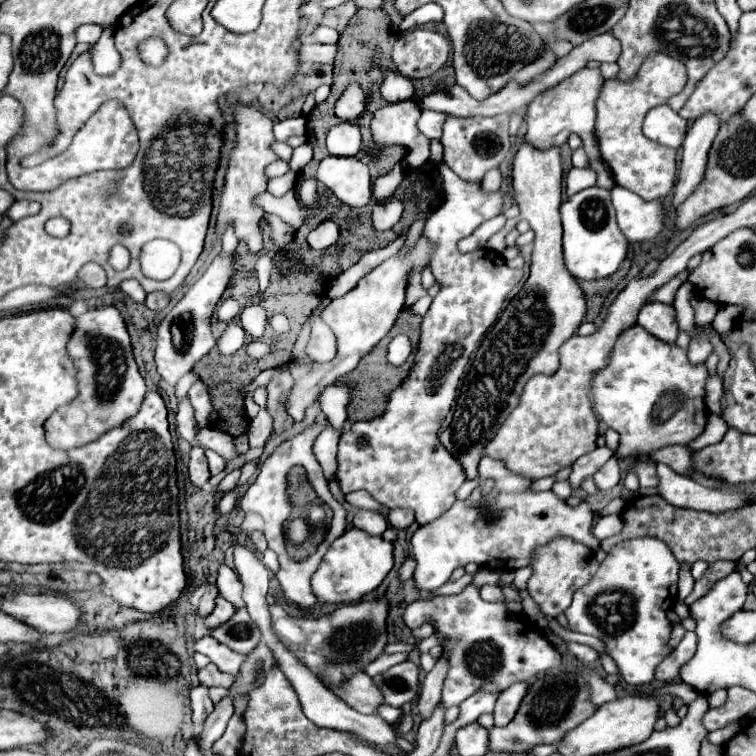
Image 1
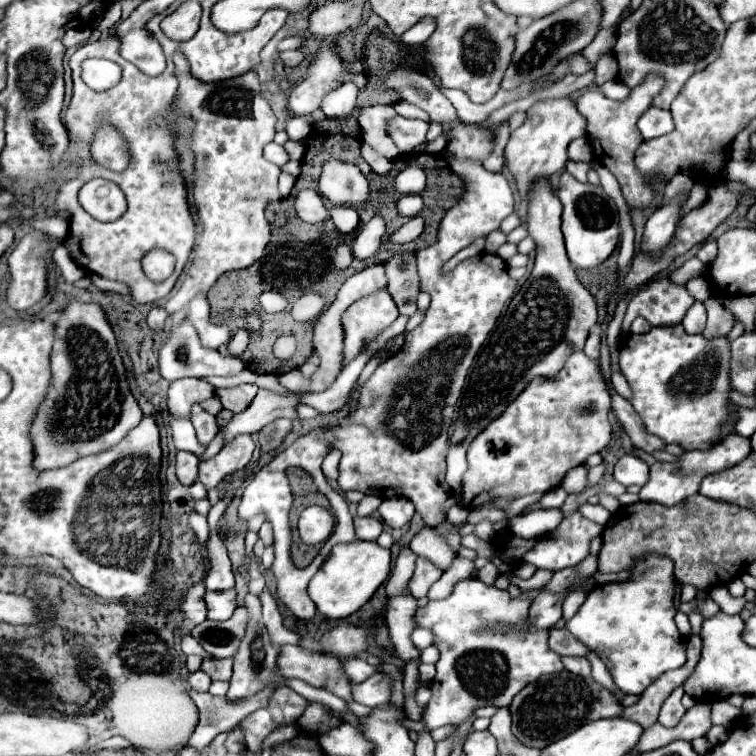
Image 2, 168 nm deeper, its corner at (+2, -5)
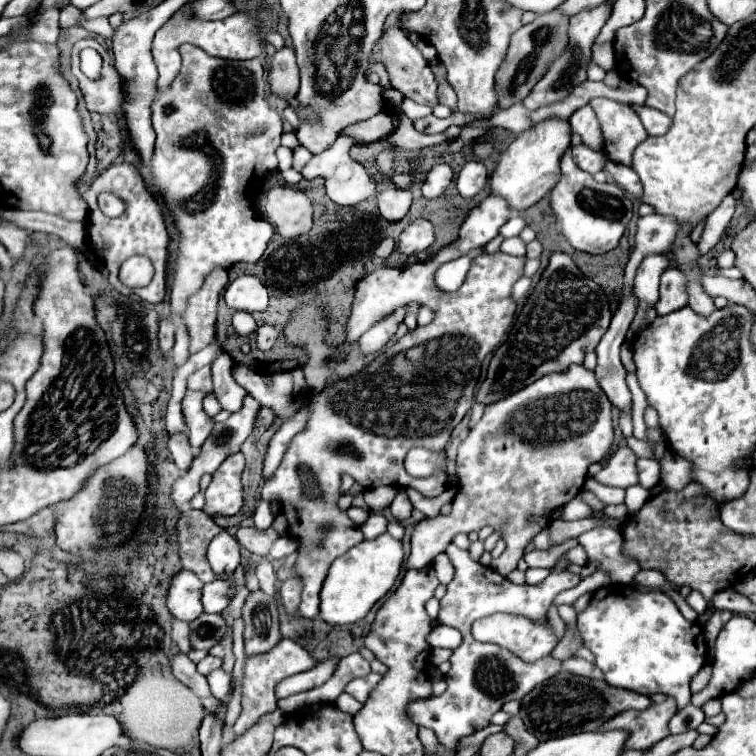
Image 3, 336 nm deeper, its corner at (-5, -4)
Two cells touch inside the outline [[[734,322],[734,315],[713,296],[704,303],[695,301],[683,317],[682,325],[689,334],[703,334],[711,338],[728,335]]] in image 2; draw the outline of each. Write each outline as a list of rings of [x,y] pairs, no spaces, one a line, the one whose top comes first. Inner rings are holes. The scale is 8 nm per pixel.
[[[715,296],[704,301],[704,307],[707,319],[705,330],[702,331],[702,334],[707,338],[728,335],[734,327],[734,315]]]
[[[695,301],[687,310],[685,317],[683,317],[682,325],[685,332],[689,334],[702,334],[705,330],[707,314],[704,303]]]

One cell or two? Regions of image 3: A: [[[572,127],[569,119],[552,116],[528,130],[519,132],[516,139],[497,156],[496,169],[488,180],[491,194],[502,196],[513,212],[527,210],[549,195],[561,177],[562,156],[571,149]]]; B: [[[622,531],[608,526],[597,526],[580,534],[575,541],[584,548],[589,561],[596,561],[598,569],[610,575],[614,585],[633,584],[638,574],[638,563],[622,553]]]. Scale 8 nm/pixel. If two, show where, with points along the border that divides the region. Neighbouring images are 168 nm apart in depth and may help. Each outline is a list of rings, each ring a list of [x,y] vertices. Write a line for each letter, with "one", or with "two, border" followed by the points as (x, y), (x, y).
A: one
B: one

